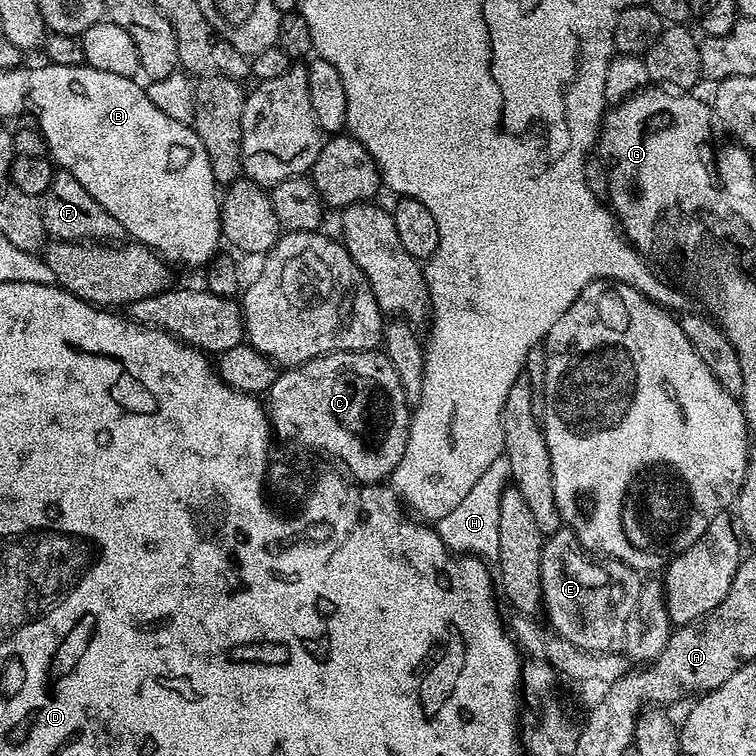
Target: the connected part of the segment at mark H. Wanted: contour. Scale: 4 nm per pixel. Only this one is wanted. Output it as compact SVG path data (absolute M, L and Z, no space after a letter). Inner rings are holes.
M499 456L490 462L489 469L481 475L474 487L462 498L458 506L450 510L445 518L436 522L439 536L449 549L456 554L479 556L486 562L497 561L499 551L499 503L505 488L511 481L510 460Z

